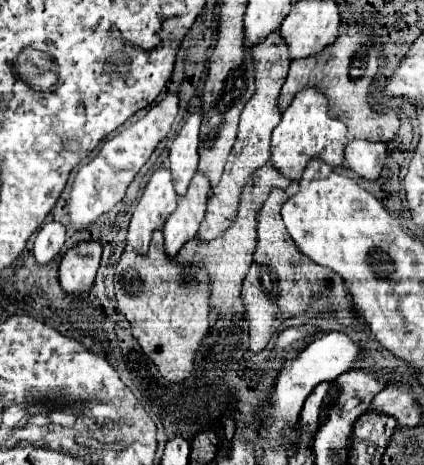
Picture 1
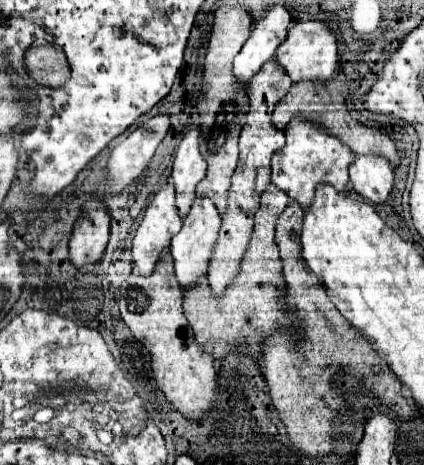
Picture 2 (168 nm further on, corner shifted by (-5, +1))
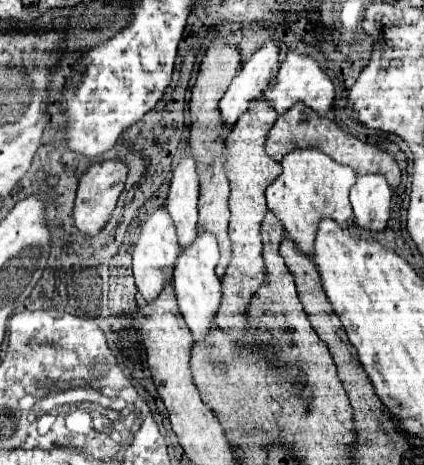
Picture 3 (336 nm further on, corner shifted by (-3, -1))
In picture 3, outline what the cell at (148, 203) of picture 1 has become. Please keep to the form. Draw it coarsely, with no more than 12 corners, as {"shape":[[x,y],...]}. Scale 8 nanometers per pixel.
{"shape":[[162,207],[142,225],[134,279],[154,301],[180,255],[176,227]]}

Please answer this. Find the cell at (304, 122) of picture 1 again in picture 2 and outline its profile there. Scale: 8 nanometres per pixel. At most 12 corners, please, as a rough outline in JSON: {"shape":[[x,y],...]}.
{"shape":[[290,121],[272,181],[304,209],[314,187],[346,189],[354,153],[310,121]]}

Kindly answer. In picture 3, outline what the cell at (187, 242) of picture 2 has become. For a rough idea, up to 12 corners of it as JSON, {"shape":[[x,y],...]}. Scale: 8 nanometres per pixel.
{"shape":[[208,231],[174,269],[180,313],[202,343],[216,329],[222,287]]}

